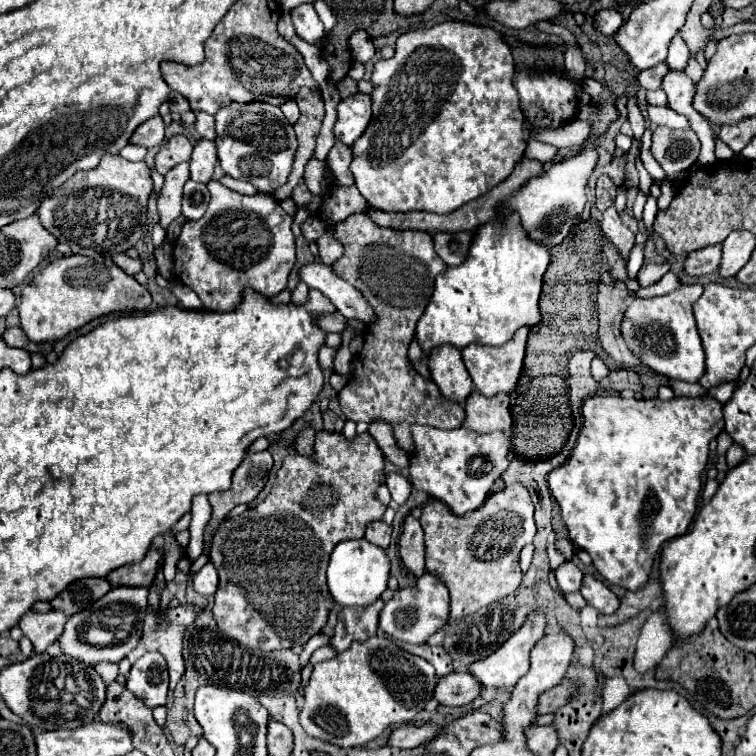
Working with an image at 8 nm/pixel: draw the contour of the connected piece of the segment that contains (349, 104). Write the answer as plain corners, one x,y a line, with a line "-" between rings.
354,94
338,102
336,106
336,124
334,124
334,140
352,146
364,132
366,124
370,122
370,96
368,94

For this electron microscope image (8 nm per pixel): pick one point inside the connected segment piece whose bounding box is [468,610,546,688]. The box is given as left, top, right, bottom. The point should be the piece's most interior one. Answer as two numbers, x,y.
506,666

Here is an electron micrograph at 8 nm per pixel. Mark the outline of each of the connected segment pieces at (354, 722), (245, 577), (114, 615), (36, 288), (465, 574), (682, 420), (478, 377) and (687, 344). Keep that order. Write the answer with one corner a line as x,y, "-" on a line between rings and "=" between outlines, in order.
374,636
368,638
366,642
352,644
348,650
340,652
332,660
314,664
312,676
304,688
304,706
300,710
300,724
310,736
336,744
340,748
366,746
370,740
384,734
386,728
394,724
412,722
424,710
426,702
434,698
436,680
438,678
432,664
428,664
424,658
402,650
396,642
388,640
386,636
=
318,432
316,434
316,442
314,442
314,452
310,456
302,456
302,454
290,454
284,458
282,468
278,470
276,482
272,486
272,492
268,494
268,498
264,502
260,502
256,508
246,510
242,516
236,518
228,518
224,520
224,524
220,526
220,530
214,534
214,542
212,542
212,564
216,564
218,576
220,576
220,584
218,590
214,594
214,618
218,628
232,636
234,640
238,640
240,644
248,646
248,648
258,648
264,652
272,652
272,650
288,650
294,646
304,646
314,634
318,634
326,624
328,624
328,614
332,612
332,608
336,604
332,604
332,598
328,596
328,586
326,586
326,568
328,568
328,556
332,554
334,546
342,540
354,540
354,538
362,538
366,524
374,522
374,520
382,520
382,514
386,512
386,506
376,498
376,490
378,486
384,482
386,474
384,474
384,460
380,454
378,444
374,442
374,438
366,432
366,434
358,434
354,440
346,440
342,434
336,432
=
112,588
106,596
96,602
96,608
82,610
68,618
64,634
60,636
60,648
64,654
72,658
80,658
86,664
96,662
120,662
130,650
136,648
142,626
144,614
148,606
148,590
146,588
=
62,256
46,264
30,284
22,288
20,326
32,342
54,342
86,322
110,312
144,310
152,302
150,292
122,272
108,256
=
512,484
500,492
490,494
486,502
470,516
456,516
442,500
430,500
422,508
420,524
426,534
426,570
444,580
446,588
450,590
450,622
462,616
470,616
482,606
494,604
496,600
516,592
516,588
520,586
520,550
536,536
534,504
522,484
=
618,394
612,396
590,396
588,400
584,400
582,406
582,416
584,416
584,426
582,432
578,436
578,442
570,454
570,458
556,470
550,472
548,476
548,486
552,490
552,496
556,498
556,502
560,504
560,512
562,512
562,520
568,528
570,534
570,542
574,546
578,546
580,550
586,550
592,556
592,566
596,568
596,572
610,584
616,584
628,592
636,592
636,588
644,588
644,584
648,584
650,572
652,572
652,564
660,554
660,548
676,538
682,536
684,532
688,532
692,518
696,514
696,504
698,504
698,496
700,496
700,488
702,488
702,470
706,468
708,462
708,444
712,438
716,438
722,430
724,430
724,420
722,420
722,404
710,396
698,396
698,398
672,398
668,402
654,398
654,400
634,400
634,398
622,398
=
520,328
512,340
508,340
502,346
482,346
482,344
470,344
462,350
464,364
470,372
470,378
476,386
476,390
484,396
496,396
498,392
514,392
524,368
524,356
526,356
526,338
528,338
528,328
=
688,284
660,298
632,300
632,304
626,308
624,320
620,322
620,332
624,336
626,346
634,352
634,356
642,358
650,370
672,380
698,382
706,372
704,364
706,356
694,322
692,306
700,296
702,296
702,286

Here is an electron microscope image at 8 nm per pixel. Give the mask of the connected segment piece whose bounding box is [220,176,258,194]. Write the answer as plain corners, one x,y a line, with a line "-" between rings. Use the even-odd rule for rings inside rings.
224,176
220,182
222,182
224,186
228,186
228,188
232,188
232,190
240,192
240,194
256,194
256,192
258,192
258,190
256,190
252,184
248,184
246,180
234,180
234,178

